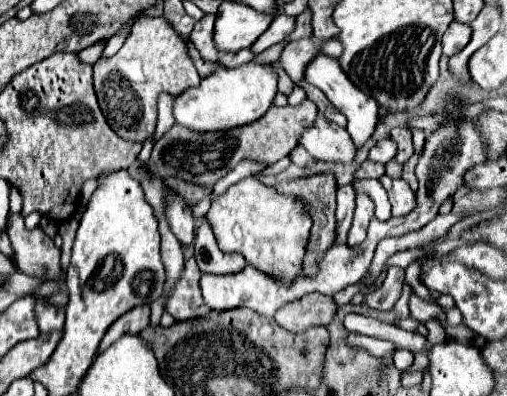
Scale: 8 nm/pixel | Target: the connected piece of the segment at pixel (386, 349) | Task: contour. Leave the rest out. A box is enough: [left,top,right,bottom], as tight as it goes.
[348,332,398,358]

